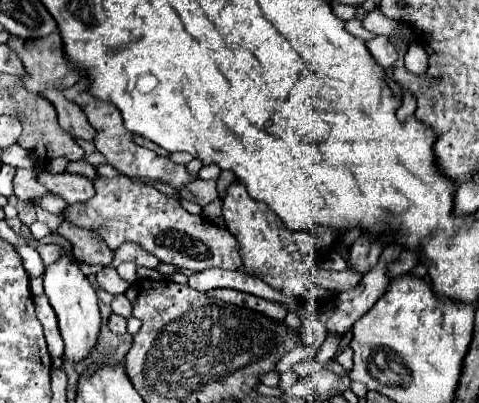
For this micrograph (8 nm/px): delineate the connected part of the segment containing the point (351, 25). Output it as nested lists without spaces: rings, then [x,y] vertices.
[[[347,20],[345,22],[345,30],[349,32],[349,34],[355,34],[355,36],[359,36],[359,38],[363,38],[363,40],[371,40],[371,38],[375,38],[375,34],[371,34],[371,32],[367,32],[363,26],[361,26],[361,22],[359,20]]]

